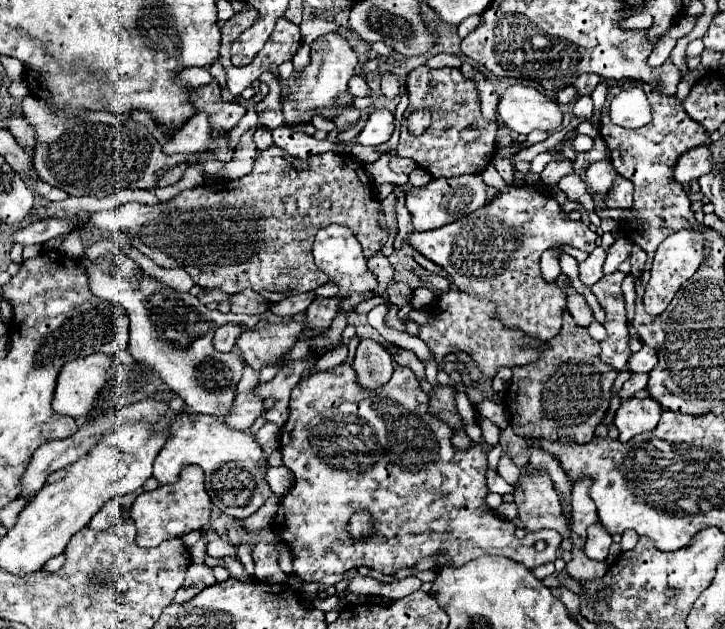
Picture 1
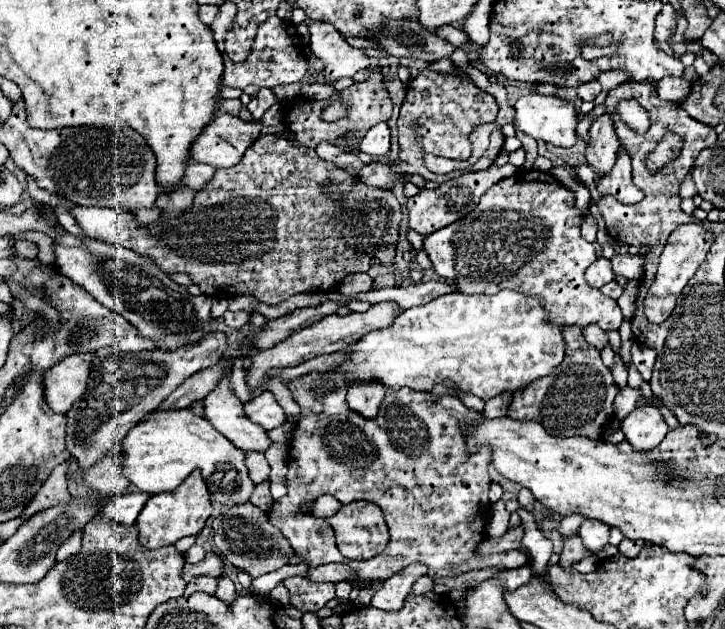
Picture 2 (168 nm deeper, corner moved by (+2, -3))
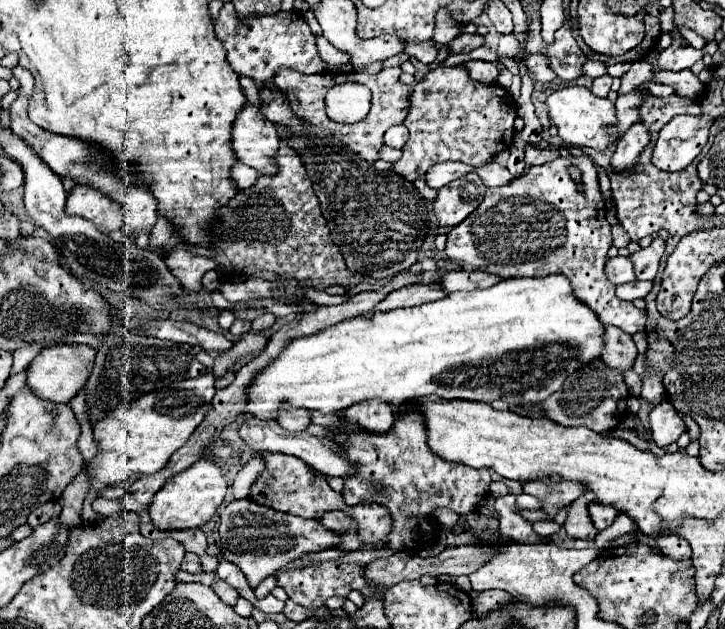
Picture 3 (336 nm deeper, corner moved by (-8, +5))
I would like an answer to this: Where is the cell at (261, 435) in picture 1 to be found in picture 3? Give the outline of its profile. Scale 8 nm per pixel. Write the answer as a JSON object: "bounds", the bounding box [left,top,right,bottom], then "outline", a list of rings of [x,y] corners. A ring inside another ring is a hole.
{"bounds":[232,453,264,499],"outline":[[[254,453],[254,455],[244,463],[244,467],[240,469],[240,473],[236,475],[234,485],[232,485],[234,499],[244,499],[244,497],[248,497],[250,487],[252,487],[254,481],[258,479],[262,467],[264,467],[264,463],[262,463],[262,457],[260,457],[258,453]]]}

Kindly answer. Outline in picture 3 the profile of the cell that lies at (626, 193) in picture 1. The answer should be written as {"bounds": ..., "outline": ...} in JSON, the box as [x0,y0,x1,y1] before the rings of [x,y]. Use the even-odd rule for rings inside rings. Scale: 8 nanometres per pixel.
{"bounds":[612,123,648,171],"outline":[[[634,123],[616,143],[616,151],[612,157],[614,171],[634,171],[638,165],[638,155],[642,155],[648,145],[648,129],[642,123]]]}

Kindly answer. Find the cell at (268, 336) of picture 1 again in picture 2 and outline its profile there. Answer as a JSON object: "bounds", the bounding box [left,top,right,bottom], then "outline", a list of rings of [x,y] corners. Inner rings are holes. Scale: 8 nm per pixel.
{"bounds":[248,303,400,389],"outline":[[[376,303],[372,305],[366,313],[350,313],[346,317],[340,315],[328,315],[320,321],[316,321],[312,327],[304,327],[302,331],[296,331],[296,335],[290,335],[286,341],[278,343],[272,349],[266,351],[250,351],[250,359],[252,359],[252,367],[248,371],[248,385],[252,389],[256,389],[260,385],[260,381],[264,379],[264,375],[270,369],[284,369],[284,367],[296,367],[308,359],[314,359],[318,355],[324,353],[334,353],[334,351],[342,351],[344,347],[348,347],[350,343],[354,343],[356,339],[360,339],[362,335],[366,335],[372,329],[382,329],[388,327],[398,315],[400,315],[400,307],[396,307],[396,303]]]}

